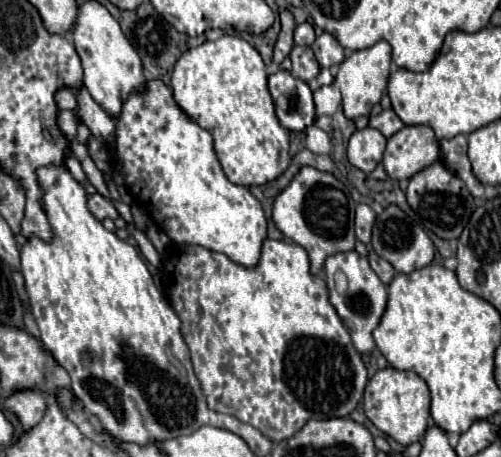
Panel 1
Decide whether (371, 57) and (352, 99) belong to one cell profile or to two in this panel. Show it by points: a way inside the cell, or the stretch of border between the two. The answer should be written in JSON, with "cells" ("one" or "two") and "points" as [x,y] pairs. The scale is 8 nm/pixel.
{"cells":"one","points":[[351,98]]}

